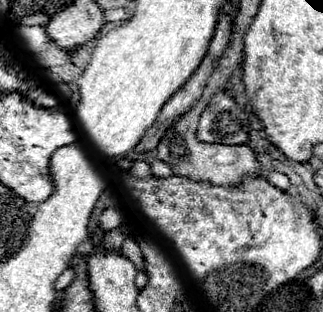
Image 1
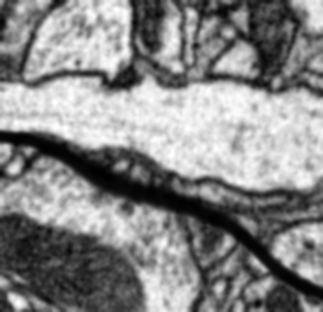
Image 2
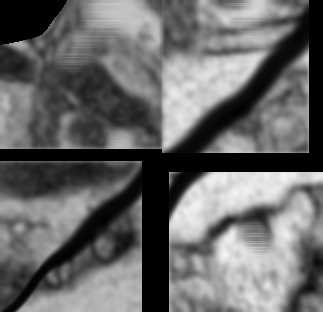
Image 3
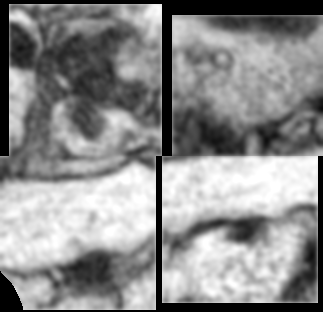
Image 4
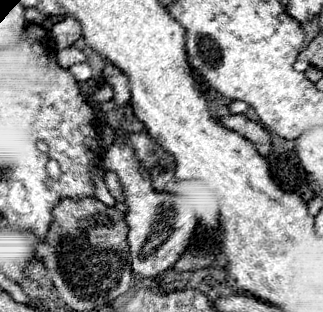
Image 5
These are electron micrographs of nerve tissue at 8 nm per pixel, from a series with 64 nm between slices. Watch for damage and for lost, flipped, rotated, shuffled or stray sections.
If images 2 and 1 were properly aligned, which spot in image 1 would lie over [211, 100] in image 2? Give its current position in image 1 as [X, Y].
[108, 79]

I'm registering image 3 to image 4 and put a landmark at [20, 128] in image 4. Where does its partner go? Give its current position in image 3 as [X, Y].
[26, 135]

